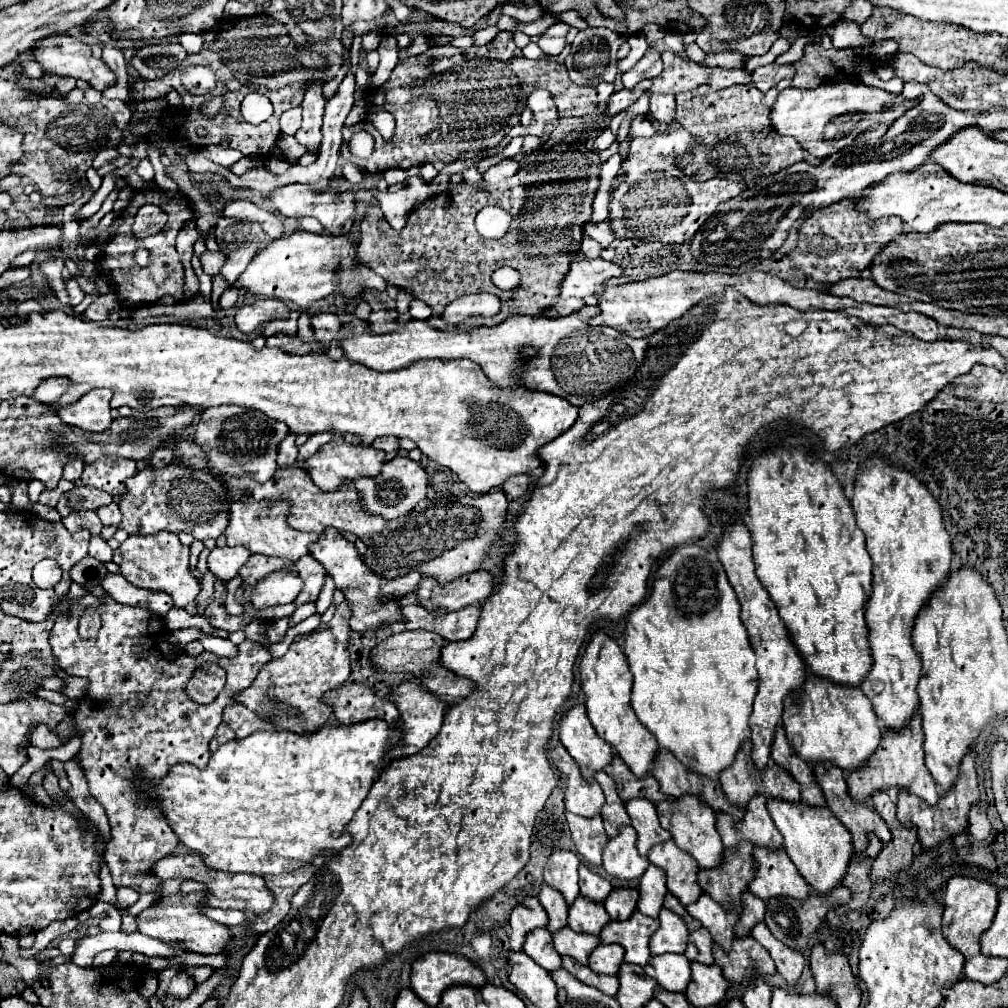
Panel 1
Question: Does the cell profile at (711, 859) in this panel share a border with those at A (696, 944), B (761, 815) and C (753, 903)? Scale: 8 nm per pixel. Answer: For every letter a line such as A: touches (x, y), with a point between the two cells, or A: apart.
A: apart
B: touches (719, 832)
C: apart

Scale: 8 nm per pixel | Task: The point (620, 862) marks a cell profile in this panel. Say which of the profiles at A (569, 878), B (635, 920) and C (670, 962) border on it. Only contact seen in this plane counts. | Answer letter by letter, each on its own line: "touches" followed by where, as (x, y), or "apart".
A: apart
B: apart
C: apart

